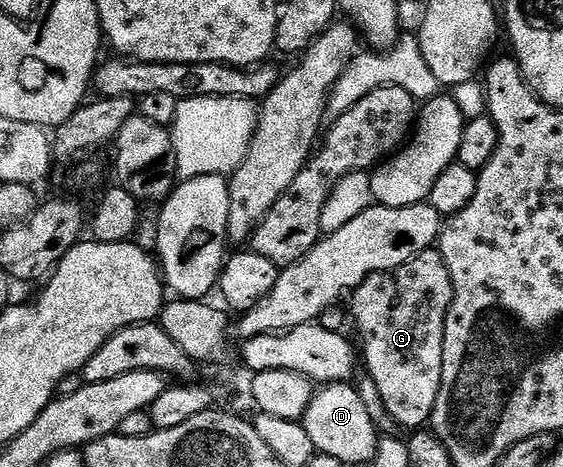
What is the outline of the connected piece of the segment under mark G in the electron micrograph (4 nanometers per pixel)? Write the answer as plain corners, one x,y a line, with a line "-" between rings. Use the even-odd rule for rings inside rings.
431,248
385,274
370,275
352,291
350,300
354,322
358,325
358,334
366,349
364,370
366,366
365,373
376,384
376,388
380,388
385,413
390,413
400,425
407,426
407,431
414,432
425,427
436,408
436,396
440,396
446,317
454,302
452,276
441,253

